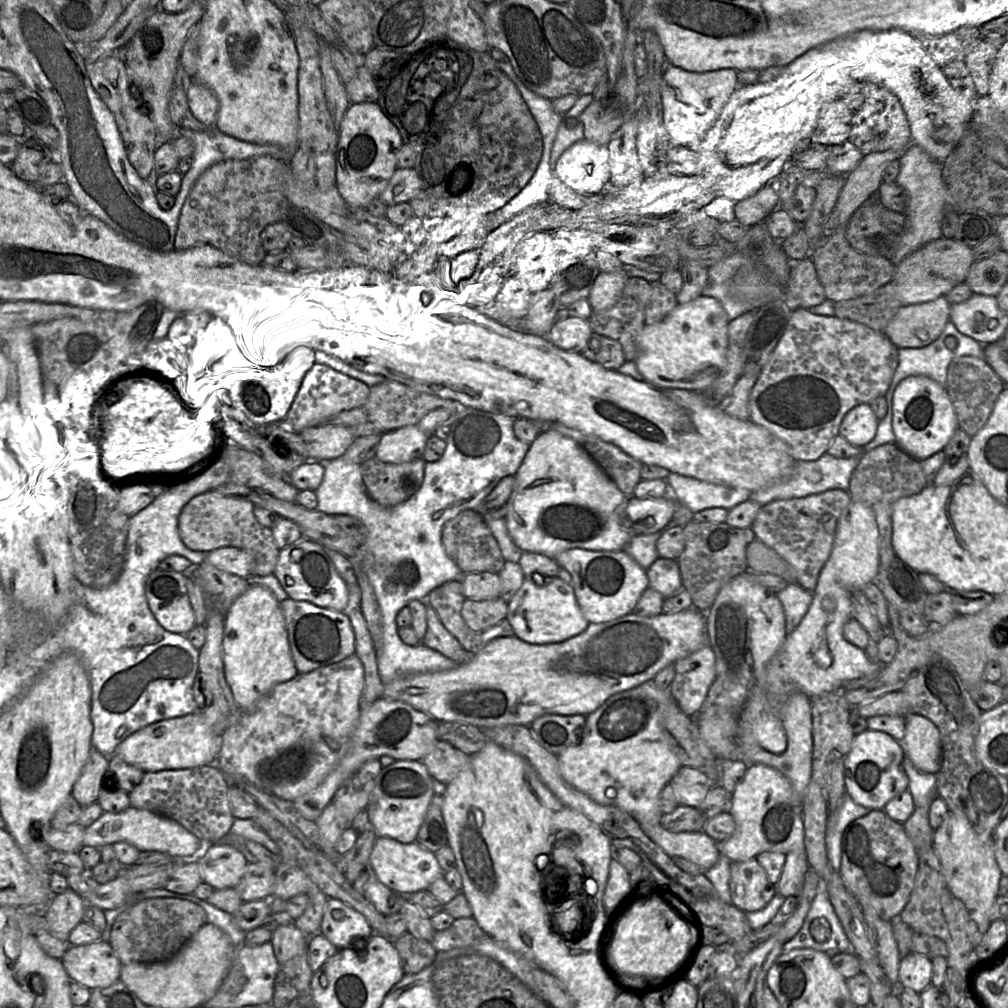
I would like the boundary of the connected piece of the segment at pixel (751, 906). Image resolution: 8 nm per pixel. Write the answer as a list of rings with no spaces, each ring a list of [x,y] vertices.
[[[755,858],[731,862],[729,888],[732,904],[745,913],[763,909],[776,894]]]

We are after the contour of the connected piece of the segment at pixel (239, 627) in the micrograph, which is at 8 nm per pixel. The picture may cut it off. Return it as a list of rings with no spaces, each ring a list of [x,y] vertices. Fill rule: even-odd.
[[[251,585],[225,614],[222,651],[225,678],[241,710],[252,710],[274,686],[299,674],[291,656],[280,602],[260,585]]]

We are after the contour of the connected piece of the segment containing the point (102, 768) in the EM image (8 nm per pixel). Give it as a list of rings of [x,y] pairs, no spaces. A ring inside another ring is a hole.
[[[91,747],[89,757],[78,779],[75,781],[71,796],[82,806],[88,806],[97,801],[102,788],[103,778],[108,773],[109,759],[94,747]]]

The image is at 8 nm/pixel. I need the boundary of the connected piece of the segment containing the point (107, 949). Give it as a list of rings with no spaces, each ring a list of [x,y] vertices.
[[[106,939],[69,946],[60,960],[70,980],[90,990],[106,988],[120,980],[122,964]]]

